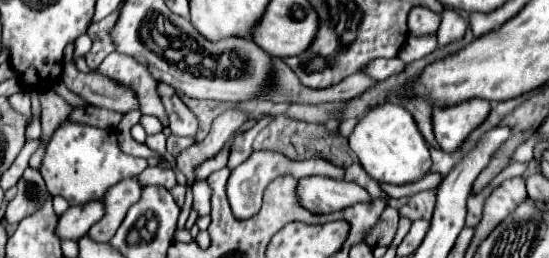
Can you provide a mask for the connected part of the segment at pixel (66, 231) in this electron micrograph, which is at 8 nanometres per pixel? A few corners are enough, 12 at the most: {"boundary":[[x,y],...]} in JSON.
{"boundary":[[103,202],[71,206],[55,234],[79,240],[103,216]]}

